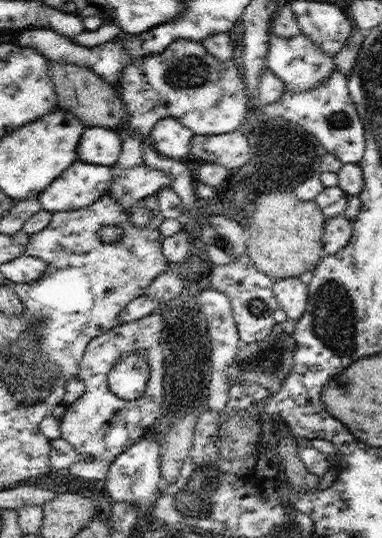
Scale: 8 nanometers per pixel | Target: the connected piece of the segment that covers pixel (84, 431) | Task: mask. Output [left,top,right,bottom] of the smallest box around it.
[61,313,165,480]

